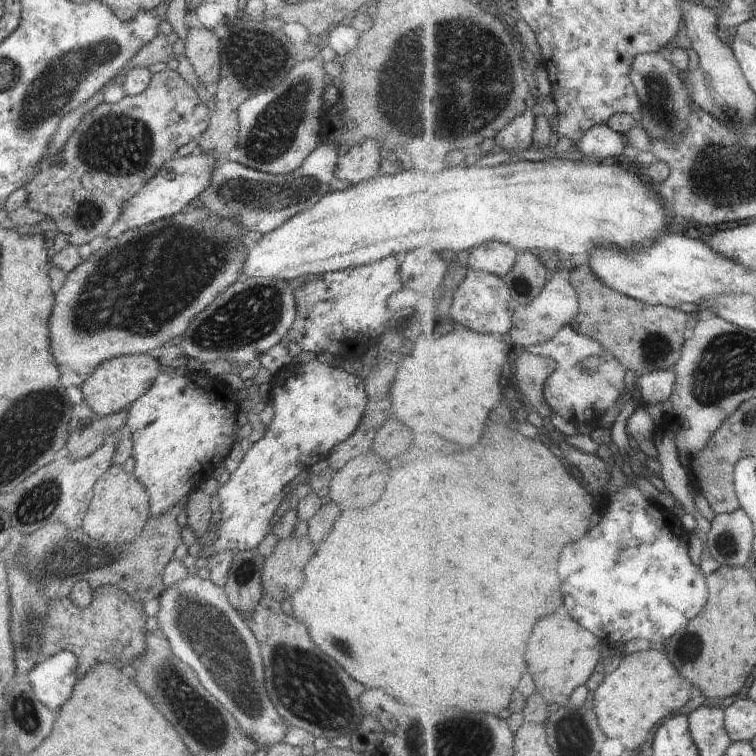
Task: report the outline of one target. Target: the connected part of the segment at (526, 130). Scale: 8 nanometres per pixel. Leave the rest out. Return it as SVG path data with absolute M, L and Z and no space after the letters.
M529 109L517 120L510 122L496 139L502 146L500 150L506 152L517 152L534 146L534 132L536 132L536 114Z

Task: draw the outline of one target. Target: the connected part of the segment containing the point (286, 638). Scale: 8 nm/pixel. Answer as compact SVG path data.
M264 595L245 624L256 638L262 654L270 702L286 724L330 742L358 730L364 716L359 699L367 688L352 680L340 664L334 664L334 660L318 649L304 622L284 614L281 604Z

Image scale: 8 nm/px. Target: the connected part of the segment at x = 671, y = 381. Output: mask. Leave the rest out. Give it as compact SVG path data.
M658 370L658 372L644 375L639 380L639 388L643 397L642 400L648 402L648 406L655 405L660 407L663 403L671 401L676 384L676 370Z

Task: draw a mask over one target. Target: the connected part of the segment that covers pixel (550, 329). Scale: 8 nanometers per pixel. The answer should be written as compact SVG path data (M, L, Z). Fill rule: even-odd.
M562 272L552 274L542 295L536 298L535 302L529 306L518 305L517 312L514 314L514 331L509 340L515 346L524 347L527 350L530 347L552 342L579 317L580 312L580 294L569 282L568 274L566 276Z

